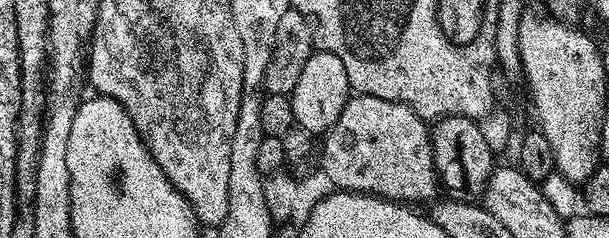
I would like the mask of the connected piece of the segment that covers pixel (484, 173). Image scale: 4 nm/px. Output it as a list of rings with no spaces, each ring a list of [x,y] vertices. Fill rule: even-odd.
[[[444,115],[432,124],[431,138],[433,164],[440,186],[457,197],[468,196],[469,190],[480,192],[495,170],[495,153],[491,145],[487,145],[487,137],[483,137],[480,122],[462,115]]]

